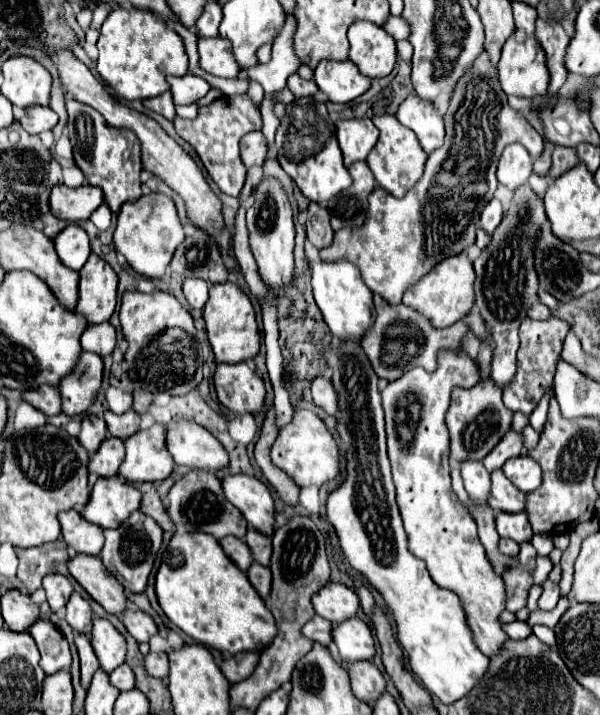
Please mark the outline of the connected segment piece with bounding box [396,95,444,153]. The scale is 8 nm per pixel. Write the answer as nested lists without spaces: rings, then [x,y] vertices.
[[[410,95],[398,109],[396,119],[412,129],[426,153],[438,149],[444,141],[444,123],[434,111],[432,103],[420,99],[418,95]]]

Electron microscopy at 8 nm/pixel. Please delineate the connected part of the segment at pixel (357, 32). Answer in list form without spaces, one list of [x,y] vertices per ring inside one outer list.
[[[354,21],[348,29],[348,41],[350,41],[350,61],[354,61],[366,77],[386,77],[392,73],[396,65],[396,41],[384,33],[382,27],[372,25],[370,21]]]

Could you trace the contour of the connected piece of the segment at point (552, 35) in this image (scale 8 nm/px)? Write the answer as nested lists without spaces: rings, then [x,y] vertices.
[[[538,19],[536,21],[536,39],[540,41],[542,49],[546,51],[548,69],[550,69],[550,89],[548,89],[548,93],[554,95],[554,93],[560,91],[560,87],[564,85],[566,75],[568,75],[568,69],[564,69],[564,57],[566,57],[570,37],[558,21]]]

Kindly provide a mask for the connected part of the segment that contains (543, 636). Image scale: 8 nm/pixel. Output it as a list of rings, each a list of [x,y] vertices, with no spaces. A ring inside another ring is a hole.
[[[536,625],[534,627],[534,635],[542,641],[542,643],[546,643],[546,645],[556,645],[556,637],[554,637],[554,631],[550,629],[550,627],[542,627],[542,625]]]

